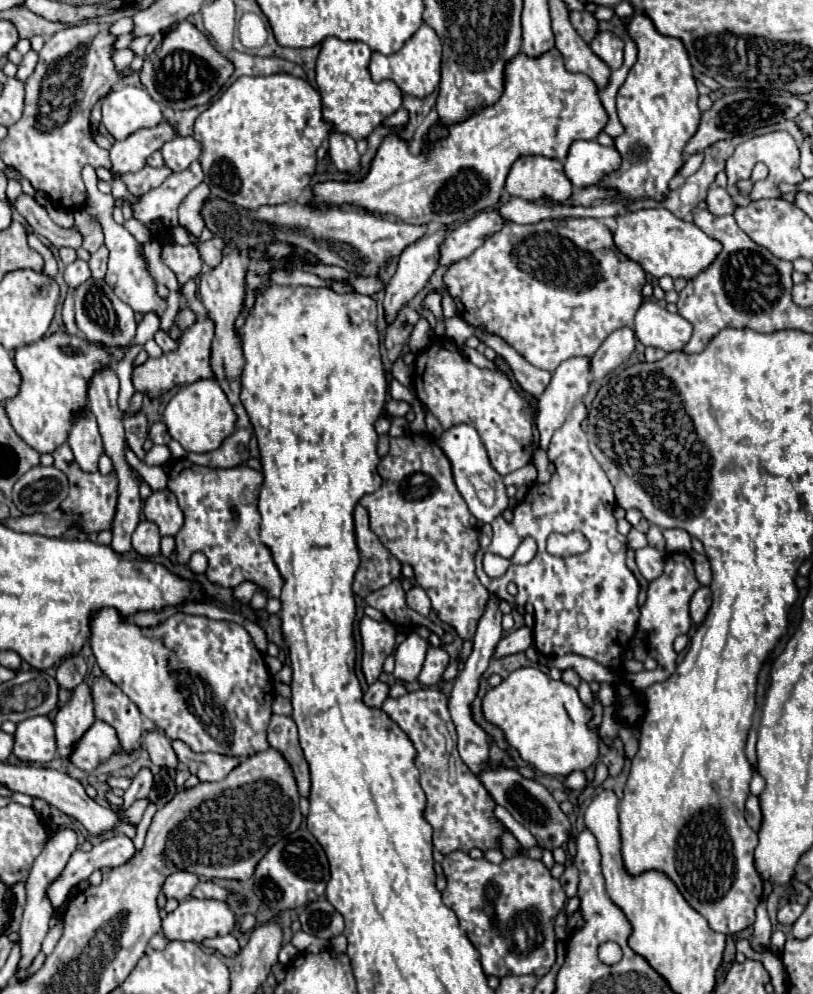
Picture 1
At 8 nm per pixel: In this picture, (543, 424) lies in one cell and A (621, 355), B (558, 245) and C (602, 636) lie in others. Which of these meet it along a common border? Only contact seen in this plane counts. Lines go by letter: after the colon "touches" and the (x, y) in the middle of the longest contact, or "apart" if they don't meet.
A: touches (590, 368)
B: touches (568, 359)
C: touches (563, 423)

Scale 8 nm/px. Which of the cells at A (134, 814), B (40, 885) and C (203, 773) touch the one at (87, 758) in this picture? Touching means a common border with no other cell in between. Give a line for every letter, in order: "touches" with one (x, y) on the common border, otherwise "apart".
A: apart
B: apart
C: apart

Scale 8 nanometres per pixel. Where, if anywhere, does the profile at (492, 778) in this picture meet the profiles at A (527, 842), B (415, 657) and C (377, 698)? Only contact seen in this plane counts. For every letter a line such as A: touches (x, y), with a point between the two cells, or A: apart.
A: touches (518, 822)
B: apart
C: apart

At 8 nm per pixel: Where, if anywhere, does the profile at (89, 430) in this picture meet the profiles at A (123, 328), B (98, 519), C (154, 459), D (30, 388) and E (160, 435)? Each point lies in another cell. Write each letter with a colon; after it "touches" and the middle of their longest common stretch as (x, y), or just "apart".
A: apart
B: touches (75, 460)
C: apart
D: touches (71, 419)
E: apart

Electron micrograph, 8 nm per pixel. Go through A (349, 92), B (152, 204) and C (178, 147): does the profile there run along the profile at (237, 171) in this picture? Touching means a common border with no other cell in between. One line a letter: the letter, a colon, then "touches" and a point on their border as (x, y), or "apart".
A: touches (321, 110)
B: touches (202, 171)
C: touches (200, 145)

